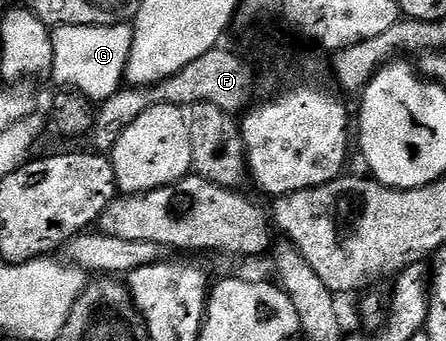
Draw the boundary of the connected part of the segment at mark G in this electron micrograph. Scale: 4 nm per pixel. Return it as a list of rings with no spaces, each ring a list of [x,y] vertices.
[[[131,24],[126,25],[57,25],[51,30],[52,56],[51,76],[56,77],[60,87],[67,87],[77,93],[85,93],[93,103],[99,103],[110,99],[125,84],[124,72],[130,59],[130,47],[132,46]]]

